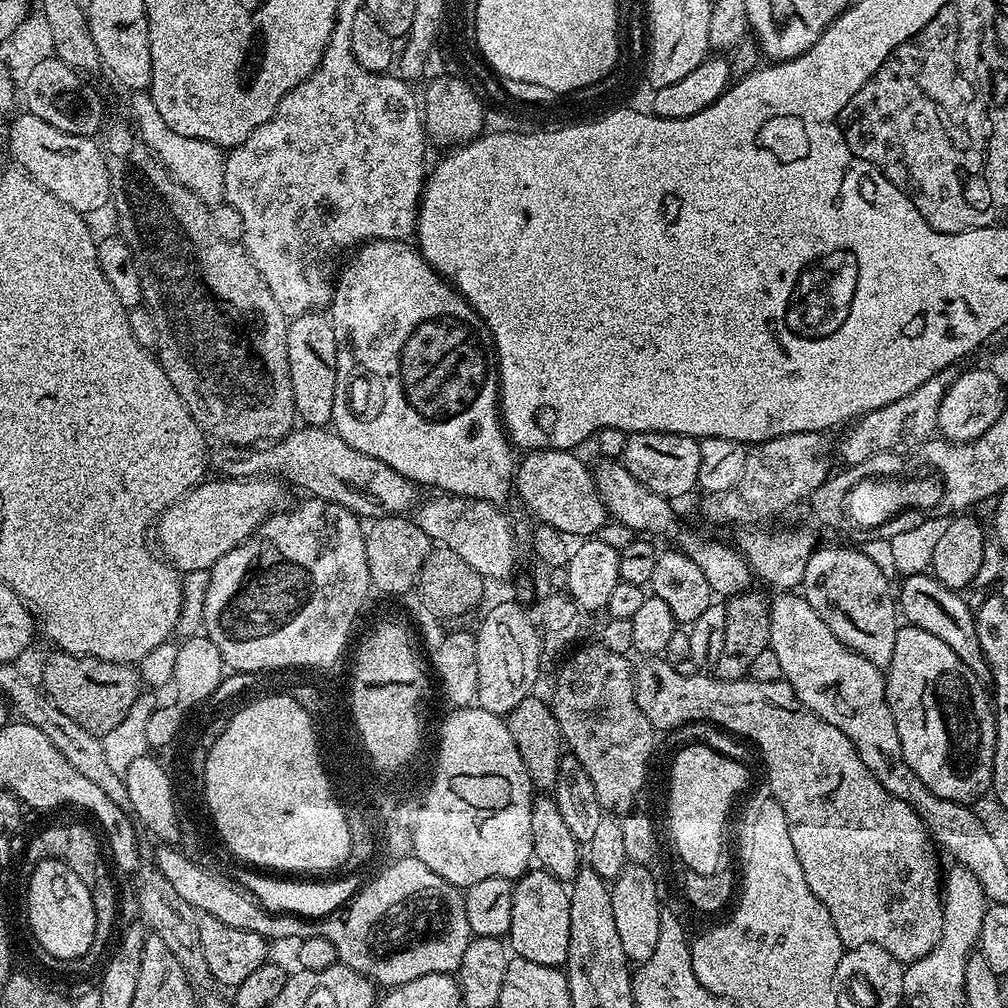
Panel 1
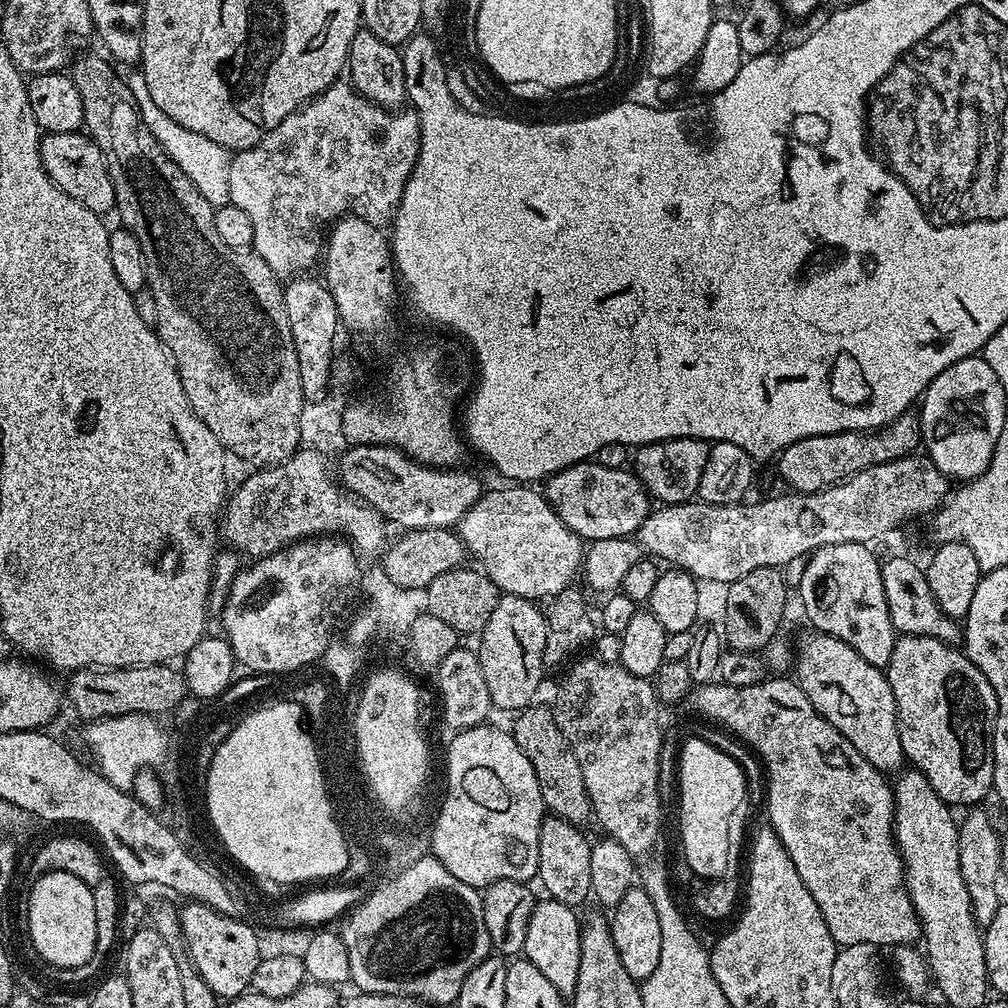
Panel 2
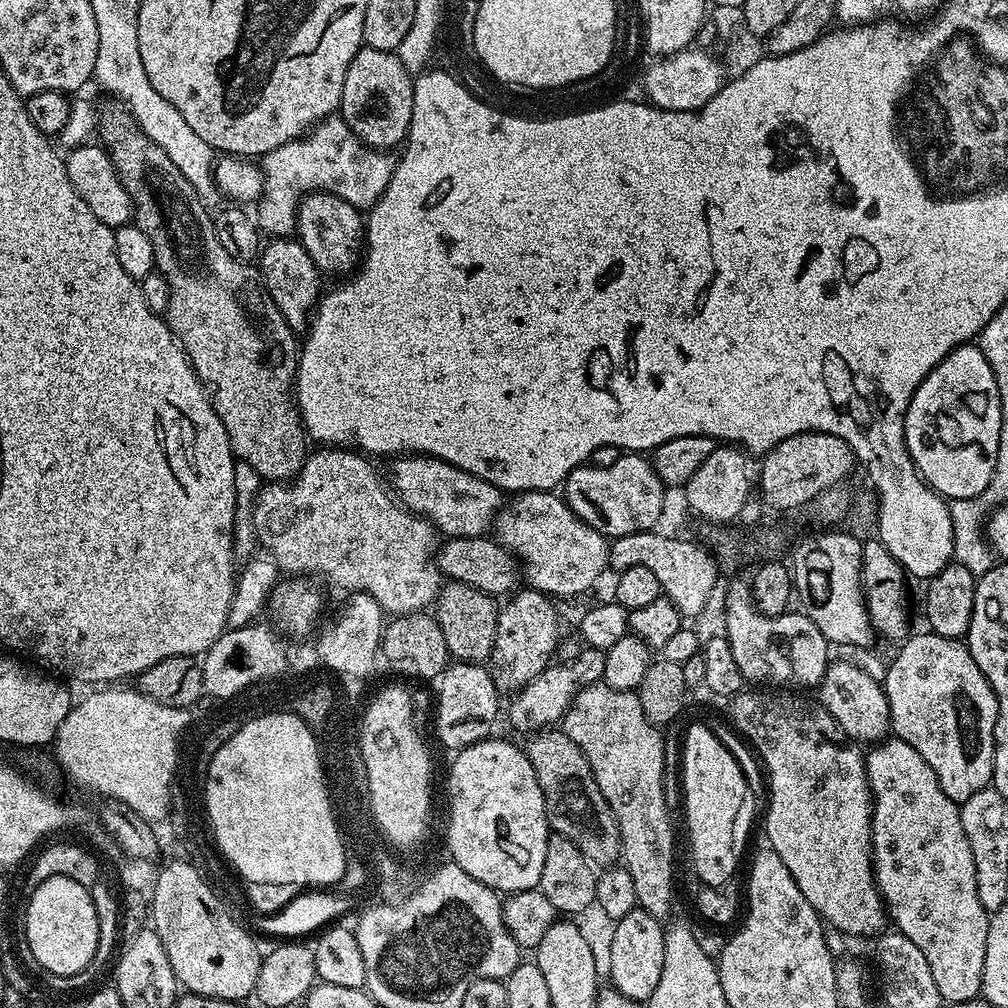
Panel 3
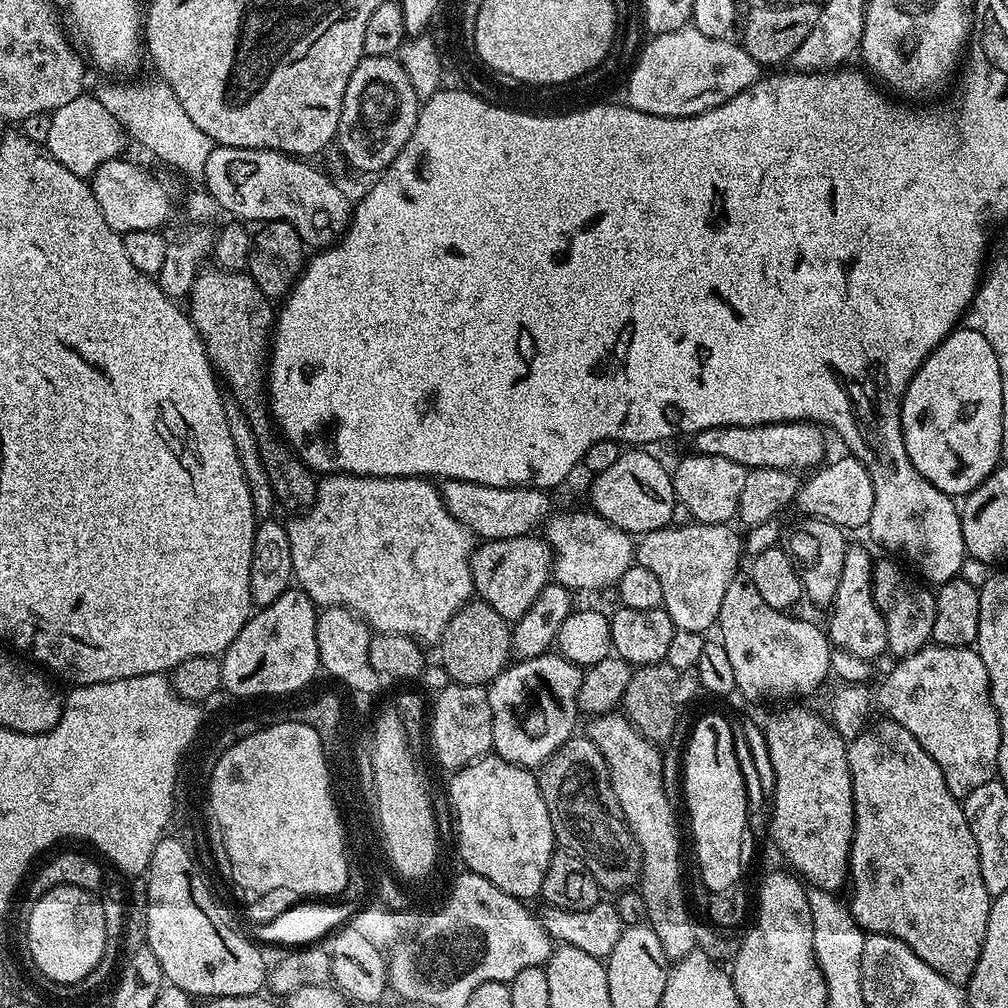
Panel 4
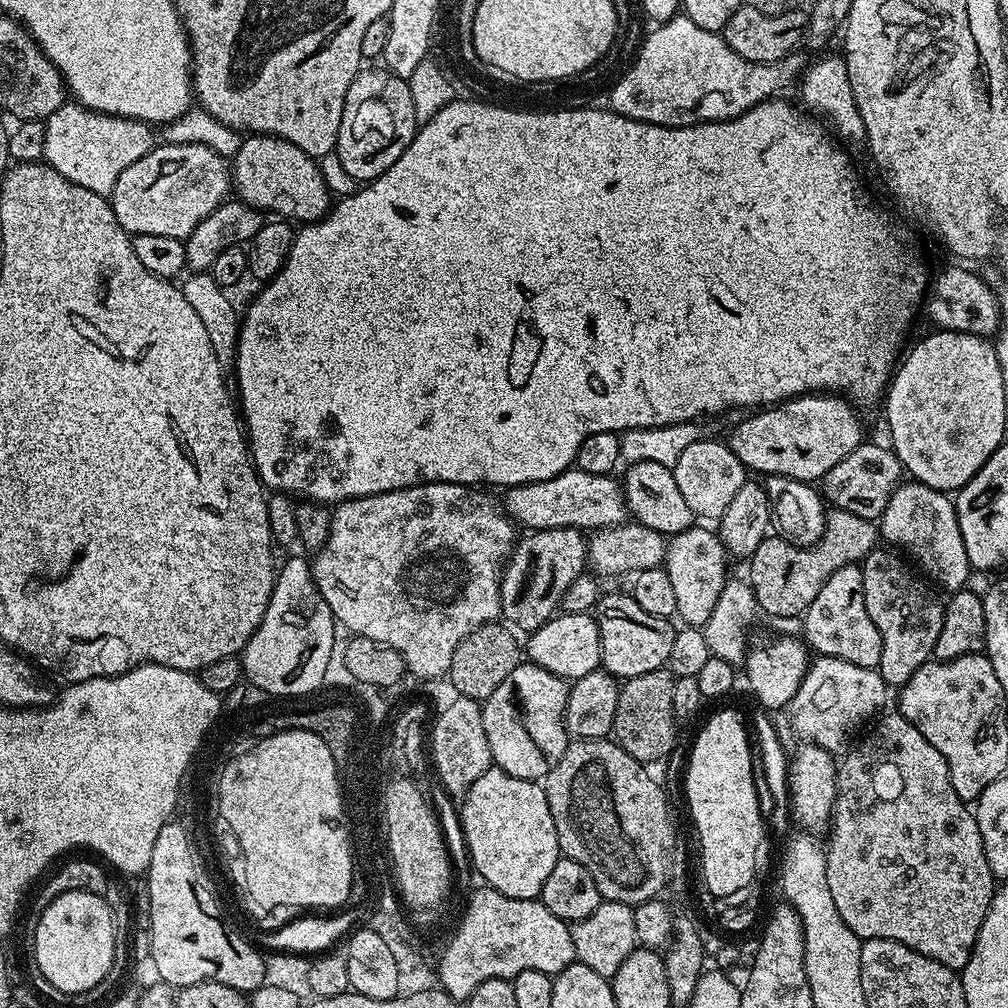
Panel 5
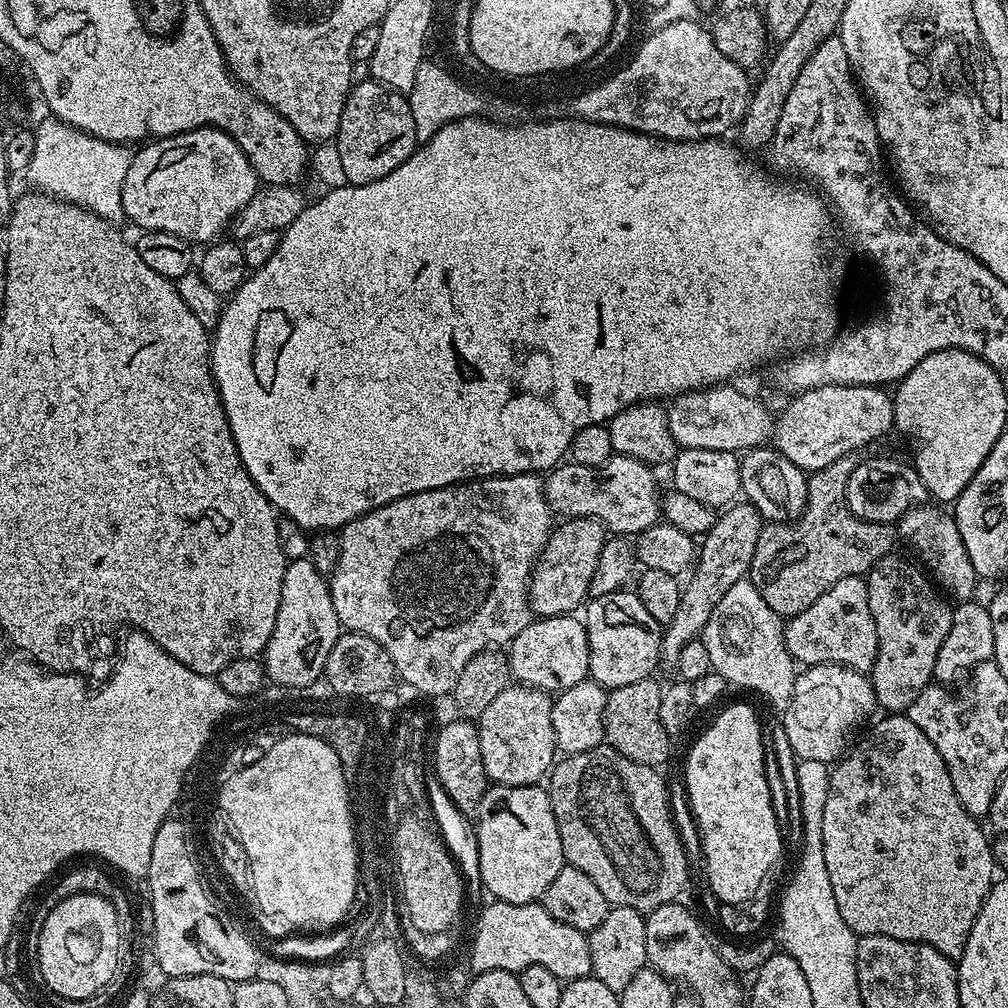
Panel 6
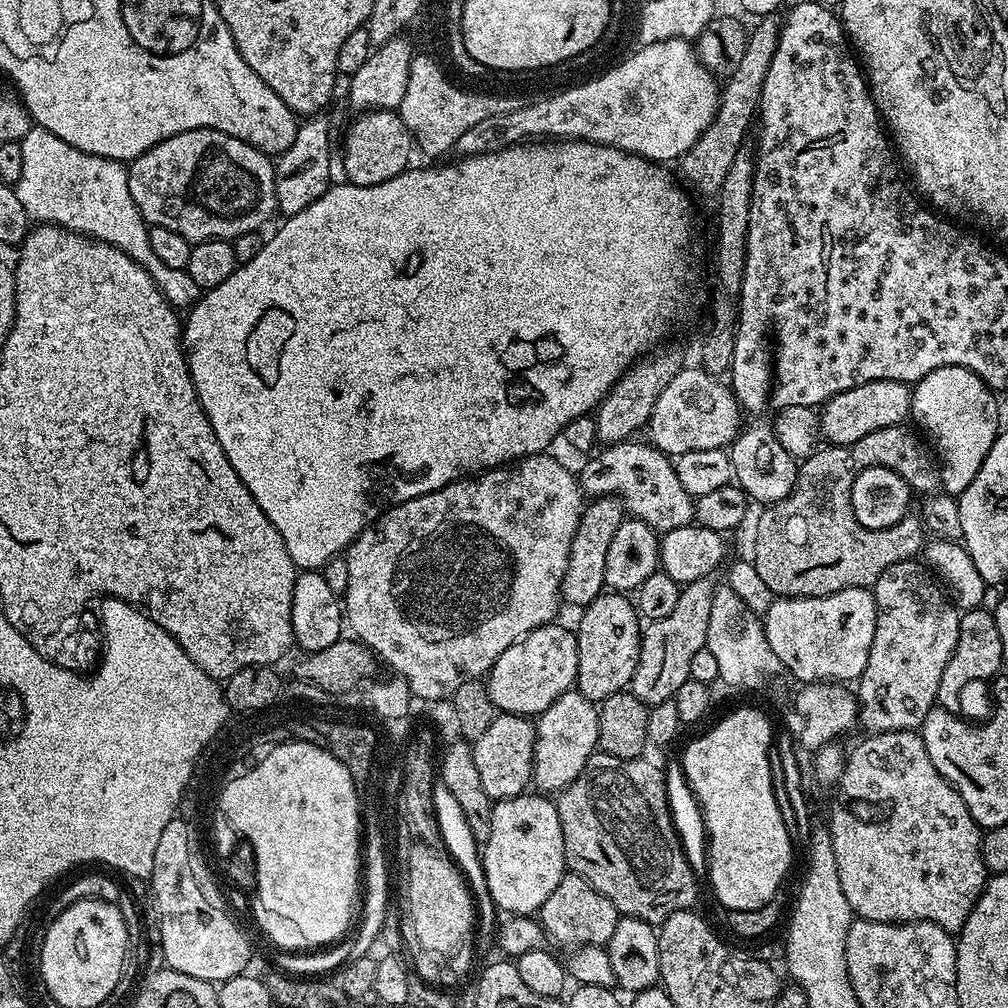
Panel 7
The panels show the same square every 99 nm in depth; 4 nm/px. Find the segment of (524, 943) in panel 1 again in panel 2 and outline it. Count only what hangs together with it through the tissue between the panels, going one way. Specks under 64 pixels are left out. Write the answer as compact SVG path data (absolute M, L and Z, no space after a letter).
M544 898L544 901L541 899L530 914L522 951L523 959L538 966L538 970L546 974L550 986L554 986L554 990L558 990L565 998L571 998L576 994L578 968L582 962L582 940L580 938L582 920L581 917L576 917L576 914L578 914L576 908L566 906L551 898Z

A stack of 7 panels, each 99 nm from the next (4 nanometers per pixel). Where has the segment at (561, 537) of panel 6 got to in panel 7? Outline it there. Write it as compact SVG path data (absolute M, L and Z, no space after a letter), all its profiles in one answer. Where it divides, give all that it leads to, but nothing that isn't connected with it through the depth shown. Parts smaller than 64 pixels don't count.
M615 496L595 497L585 509L580 518L578 530L571 542L571 553L568 556L566 574L560 587L561 599L583 608L603 593L605 580L606 553L610 548L610 541L618 526L626 518L623 501Z

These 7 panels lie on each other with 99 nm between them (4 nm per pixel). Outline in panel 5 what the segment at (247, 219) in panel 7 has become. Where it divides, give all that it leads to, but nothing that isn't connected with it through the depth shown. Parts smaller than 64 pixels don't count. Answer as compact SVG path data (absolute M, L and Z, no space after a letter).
M161 143L142 158L138 158L138 162L126 166L122 174L118 174L118 182L114 182L114 190L110 197L114 214L121 226L132 236L166 234L166 238L185 241L196 229L198 222L202 222L206 214L210 214L219 204L224 203L229 195L228 164L229 161L214 150L210 150L210 146Z

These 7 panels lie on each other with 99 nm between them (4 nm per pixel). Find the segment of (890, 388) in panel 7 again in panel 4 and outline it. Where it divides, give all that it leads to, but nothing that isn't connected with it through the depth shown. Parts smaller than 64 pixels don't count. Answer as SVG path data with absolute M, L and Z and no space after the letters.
M787 420L781 424L759 424L758 426L711 427L695 433L696 452L726 457L747 469L774 467L795 473L798 468L812 470L825 459L825 429L807 420Z

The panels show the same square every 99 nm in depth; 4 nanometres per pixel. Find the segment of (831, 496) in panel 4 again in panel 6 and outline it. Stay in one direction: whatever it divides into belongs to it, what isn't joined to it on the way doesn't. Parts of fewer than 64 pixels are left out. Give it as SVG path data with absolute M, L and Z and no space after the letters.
M872 456L869 460L861 459L857 463L854 474L848 476L848 505L858 518L869 520L875 524L895 525L900 517L905 516L911 508L923 505L929 499L926 486L911 463L903 464L892 456Z

